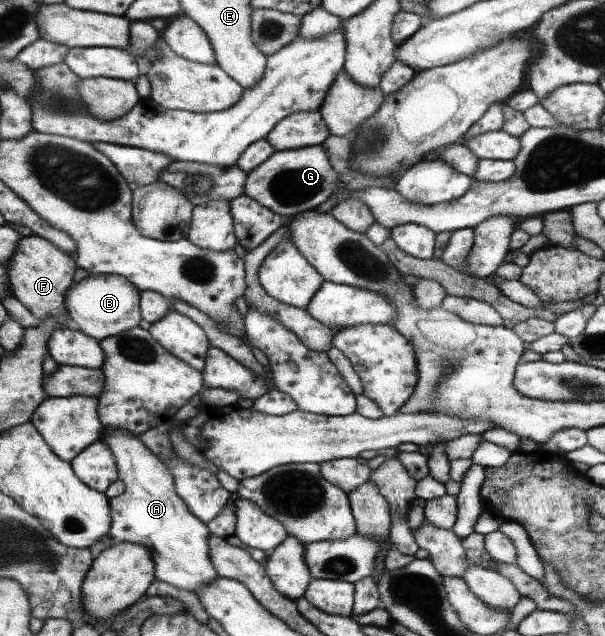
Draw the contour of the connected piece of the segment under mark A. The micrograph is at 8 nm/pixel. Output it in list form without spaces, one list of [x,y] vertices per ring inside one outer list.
[[[103,427],[103,433],[99,440],[109,446],[109,450],[115,456],[117,464],[118,479],[123,481],[126,490],[119,497],[109,498],[111,508],[111,528],[107,536],[100,540],[95,550],[108,549],[119,543],[137,543],[149,549],[151,558],[155,565],[155,579],[169,583],[183,589],[184,591],[195,592],[203,585],[218,579],[215,567],[211,562],[209,553],[210,531],[204,521],[197,519],[188,508],[188,505],[177,495],[175,491],[175,481],[172,473],[169,473],[167,465],[162,462],[157,455],[153,454],[149,448],[139,439],[139,436],[117,427]]]

